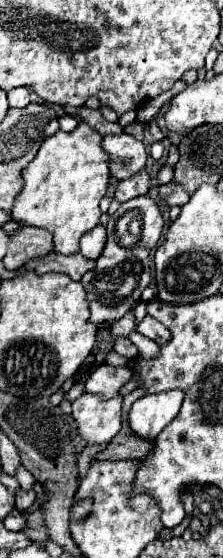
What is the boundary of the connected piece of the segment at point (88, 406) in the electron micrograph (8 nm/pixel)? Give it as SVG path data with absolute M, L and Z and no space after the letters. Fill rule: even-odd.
M84 392L72 402L72 418L76 420L76 438L84 444L106 444L122 426L122 396L102 400Z

